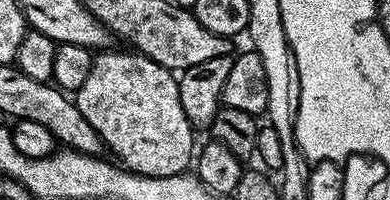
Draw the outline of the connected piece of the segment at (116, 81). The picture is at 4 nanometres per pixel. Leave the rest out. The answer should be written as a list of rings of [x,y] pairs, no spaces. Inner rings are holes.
[[[107,48],[94,55],[95,63],[89,77],[79,90],[74,91],[73,101],[76,108],[81,112],[81,116],[85,116],[85,120],[89,120],[89,124],[93,124],[104,147],[108,151],[112,150],[116,154],[114,157],[126,169],[135,174],[158,178],[184,173],[192,165],[197,142],[195,144],[196,131],[185,116],[185,108],[181,108],[178,77],[141,53],[115,49]]]

